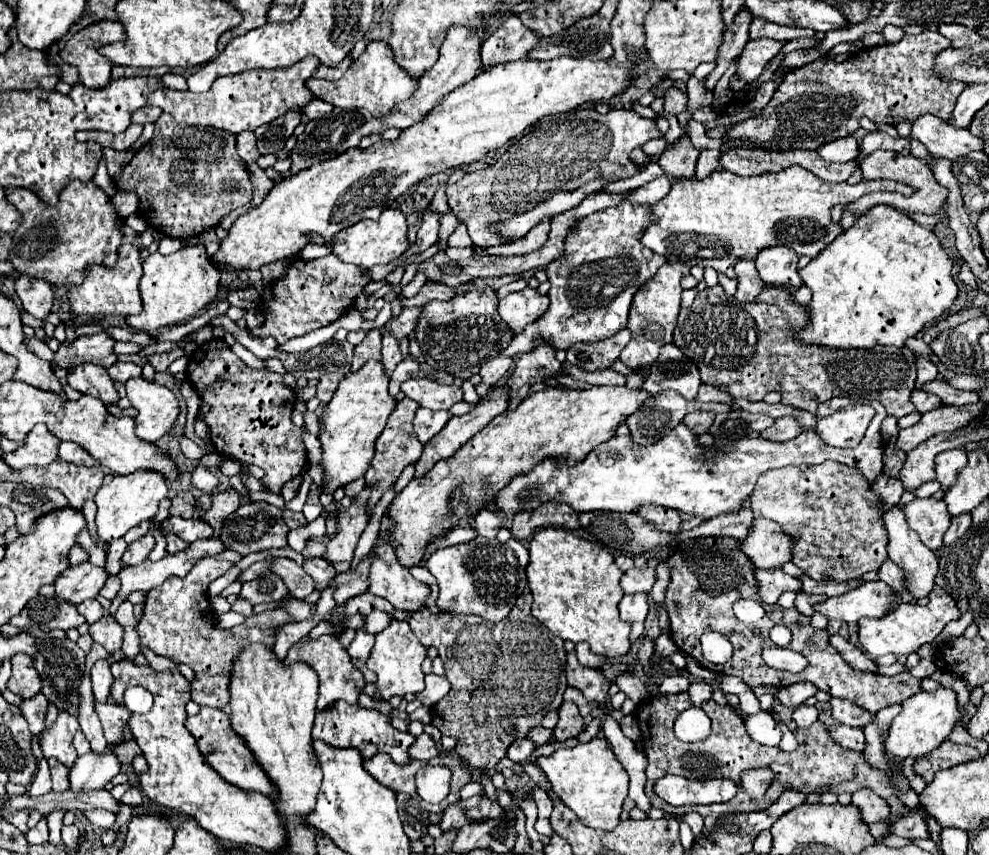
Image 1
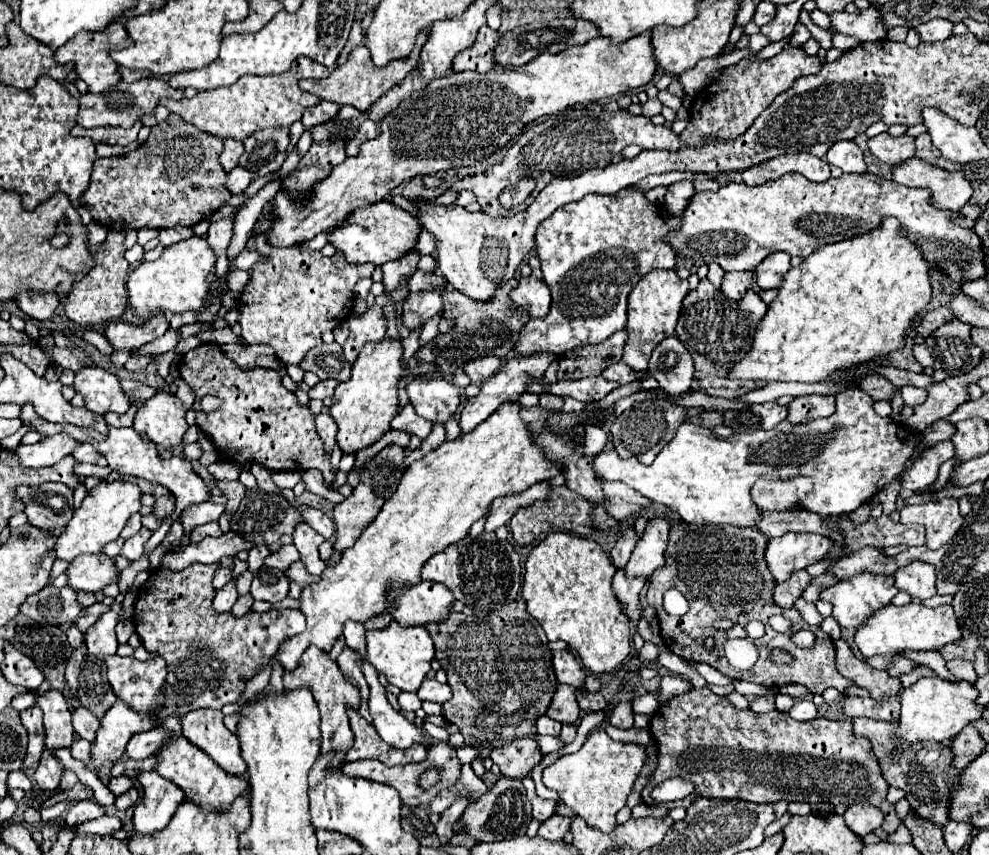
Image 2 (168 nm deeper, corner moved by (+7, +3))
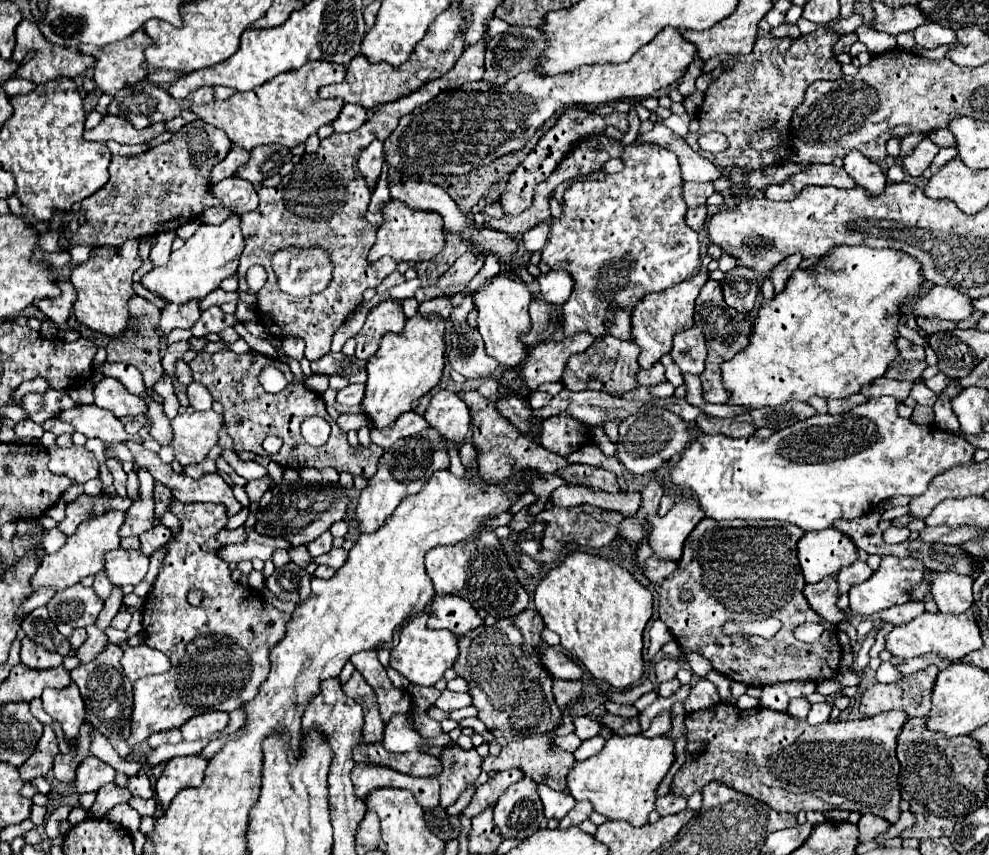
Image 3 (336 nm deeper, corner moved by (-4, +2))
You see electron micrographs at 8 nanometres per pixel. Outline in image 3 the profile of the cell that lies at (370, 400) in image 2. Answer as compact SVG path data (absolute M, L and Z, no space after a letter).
M416 314L406 320L402 334L382 336L378 352L368 360L366 392L362 398L362 410L370 420L370 428L390 428L394 420L412 410L412 404L430 392L444 370L444 320L424 318Z

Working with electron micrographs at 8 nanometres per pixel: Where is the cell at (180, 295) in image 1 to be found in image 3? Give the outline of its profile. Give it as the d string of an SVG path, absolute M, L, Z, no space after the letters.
M232 214L220 226L202 224L196 230L196 234L192 238L188 238L180 250L174 250L170 254L170 262L166 266L152 268L140 280L140 284L146 286L152 294L158 294L172 304L186 304L190 300L202 300L212 290L216 290L224 278L228 278L236 272L242 248L244 248L244 238L240 232L238 214Z

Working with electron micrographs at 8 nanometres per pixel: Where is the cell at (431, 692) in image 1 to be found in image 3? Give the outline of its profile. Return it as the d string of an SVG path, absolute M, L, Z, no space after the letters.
M444 690L442 694L440 694L440 698L436 700L436 706L438 708L442 708L442 710L456 710L456 708L464 708L464 706L470 706L472 704L472 700L470 700L470 694L468 692L464 692L464 694L460 694L460 692L450 692L450 690Z

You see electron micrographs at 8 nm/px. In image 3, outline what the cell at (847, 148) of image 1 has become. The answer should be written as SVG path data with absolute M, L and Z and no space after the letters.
M848 152L844 156L844 170L870 196L882 194L882 188L886 188L886 176L880 170L880 166L876 162L872 162L872 160L866 160L866 156L860 154L860 152Z

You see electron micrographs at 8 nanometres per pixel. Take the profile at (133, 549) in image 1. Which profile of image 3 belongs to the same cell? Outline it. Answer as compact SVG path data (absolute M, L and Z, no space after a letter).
M154 526L150 530L146 530L142 536L140 536L140 552L150 556L156 548L164 546L168 540L172 538L172 532L170 528L164 528L164 526Z

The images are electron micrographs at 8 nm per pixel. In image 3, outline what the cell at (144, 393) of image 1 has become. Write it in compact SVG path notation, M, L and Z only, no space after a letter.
M214 410L206 412L184 412L172 422L172 450L174 458L182 464L196 464L206 458L210 448L218 442L218 432L222 428L222 414Z

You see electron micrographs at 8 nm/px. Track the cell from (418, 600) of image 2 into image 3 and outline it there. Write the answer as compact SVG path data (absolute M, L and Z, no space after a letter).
M436 596L428 616L428 628L446 628L452 634L466 634L480 626L482 618L460 596Z

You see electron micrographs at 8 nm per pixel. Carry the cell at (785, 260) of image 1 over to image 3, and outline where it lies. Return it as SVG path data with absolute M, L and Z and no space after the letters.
M794 254L794 256L788 256L786 260L782 260L782 264L776 264L776 266L772 268L770 280L772 280L772 284L774 284L774 292L776 292L776 294L784 290L786 280L788 280L788 278L792 276L792 272L798 268L800 260L802 260L802 256Z

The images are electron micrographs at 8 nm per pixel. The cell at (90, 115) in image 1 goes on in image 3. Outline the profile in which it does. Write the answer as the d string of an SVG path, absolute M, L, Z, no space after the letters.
M142 80L116 92L106 112L114 116L126 116L126 120L140 130L154 122L172 120L180 114L180 110L180 102L174 100L164 88Z

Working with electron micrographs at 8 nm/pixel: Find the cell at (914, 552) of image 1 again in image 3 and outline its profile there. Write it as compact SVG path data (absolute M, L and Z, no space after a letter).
M926 570L926 582L930 584L930 594L938 604L940 612L960 614L972 604L972 578L956 572L934 572Z

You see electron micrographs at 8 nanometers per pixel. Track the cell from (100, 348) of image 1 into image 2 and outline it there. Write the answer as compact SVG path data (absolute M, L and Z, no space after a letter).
M163 313L153 315L151 319L143 323L131 323L131 321L113 321L107 325L103 331L115 351L119 349L133 349L133 347L143 347L145 343L161 337L169 329L169 323Z

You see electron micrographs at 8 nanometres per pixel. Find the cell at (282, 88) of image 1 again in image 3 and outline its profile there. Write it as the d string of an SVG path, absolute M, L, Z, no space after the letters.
M308 62L294 72L284 72L274 80L250 90L250 92L236 92L234 96L222 102L210 102L202 106L192 106L190 110L196 112L206 124L212 124L218 130L224 130L226 136L238 144L240 148L252 150L262 144L282 144L294 148L300 142L306 142L310 134L314 134L320 126L330 124L336 132L350 132L360 128L366 122L368 112L360 104L344 104L338 100L322 100L318 96L318 88L326 84L338 84L344 80L346 68L342 64L332 62Z

